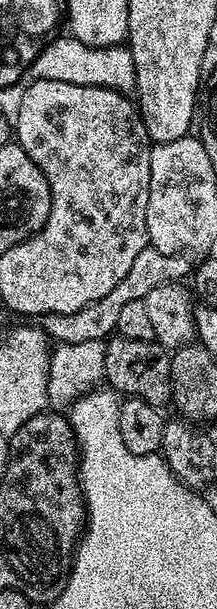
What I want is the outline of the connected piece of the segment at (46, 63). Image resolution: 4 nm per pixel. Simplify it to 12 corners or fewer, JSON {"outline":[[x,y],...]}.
{"outline":[[64,35],[42,46],[36,80],[132,94],[124,44],[96,49]]}

